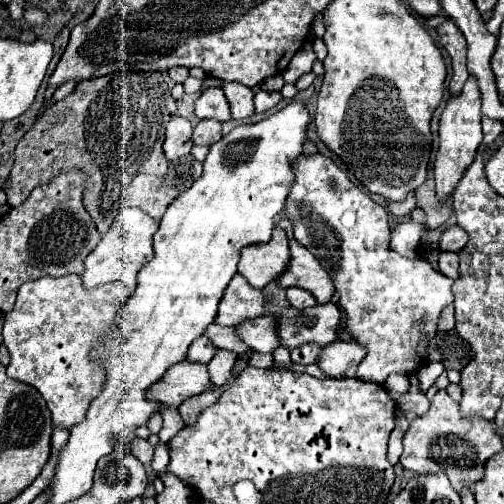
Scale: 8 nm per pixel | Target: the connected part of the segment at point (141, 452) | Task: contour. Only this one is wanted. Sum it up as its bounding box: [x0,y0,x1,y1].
[133,437,153,465]

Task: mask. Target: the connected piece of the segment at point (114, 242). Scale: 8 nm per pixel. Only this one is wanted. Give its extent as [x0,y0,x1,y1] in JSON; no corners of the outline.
[83,207,159,289]

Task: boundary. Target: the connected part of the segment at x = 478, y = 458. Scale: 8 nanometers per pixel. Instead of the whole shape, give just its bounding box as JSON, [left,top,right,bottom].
[401,391,503,495]

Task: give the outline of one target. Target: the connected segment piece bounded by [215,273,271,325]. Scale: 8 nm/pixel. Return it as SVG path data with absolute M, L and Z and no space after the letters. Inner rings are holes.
M235 275L225 289L223 301L219 303L219 325L241 325L243 321L257 319L265 313L265 305L271 299L261 291L251 287L243 275Z

